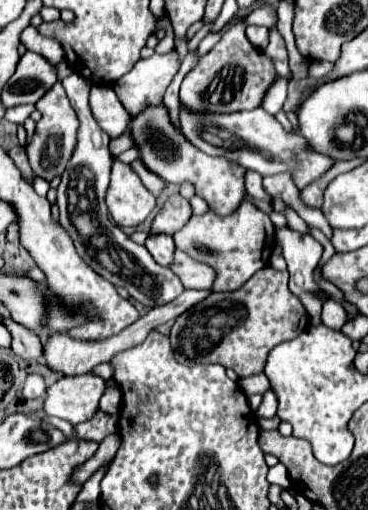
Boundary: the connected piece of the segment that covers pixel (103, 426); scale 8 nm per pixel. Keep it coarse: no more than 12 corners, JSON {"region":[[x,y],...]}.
{"region":[[98,410],[76,426],[76,438],[102,442],[116,432],[116,416]]}

